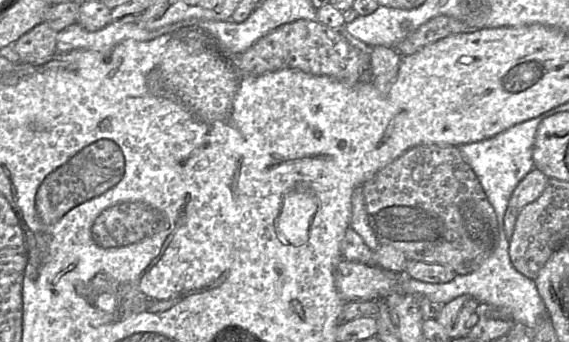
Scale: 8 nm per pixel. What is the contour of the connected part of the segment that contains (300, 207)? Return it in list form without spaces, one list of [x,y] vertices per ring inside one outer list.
[[[308,192],[290,193],[283,202],[277,218],[278,233],[293,245],[304,243],[317,211],[317,200]]]

